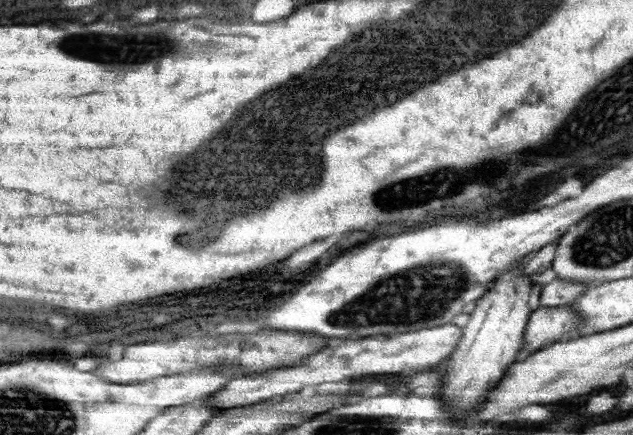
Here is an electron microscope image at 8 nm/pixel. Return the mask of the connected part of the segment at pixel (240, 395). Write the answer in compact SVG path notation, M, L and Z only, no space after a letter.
M444 323L440 327L432 329L420 329L410 333L398 333L384 341L380 339L364 339L360 343L346 343L336 349L324 349L322 353L310 357L304 361L304 365L288 367L288 369L268 369L264 373L248 375L248 377L234 377L228 381L226 389L214 393L210 401L216 407L226 409L238 409L254 403L266 403L274 395L286 395L286 393L300 393L308 385L320 385L326 381L342 381L342 379L360 379L366 375L382 375L382 373L426 373L428 369L436 369L440 363L444 363L456 349L458 341L462 337L462 329L452 323Z

